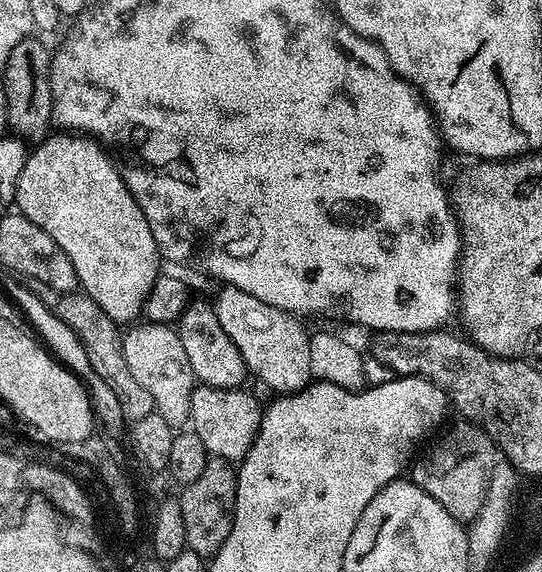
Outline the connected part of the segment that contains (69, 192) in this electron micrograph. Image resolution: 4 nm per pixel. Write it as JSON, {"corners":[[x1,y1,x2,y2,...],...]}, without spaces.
{"corners":[[50,135,30,151,23,174,19,174,16,211,35,222,35,226,47,230,47,234,59,242,63,254,71,258,71,266,75,266,80,291,90,296,101,307,103,314,107,314,107,318,119,326,128,325,142,315,147,294,159,275,159,249,153,231,143,210,139,210,135,198,127,190,110,153,88,135,61,135,65,136]]}

